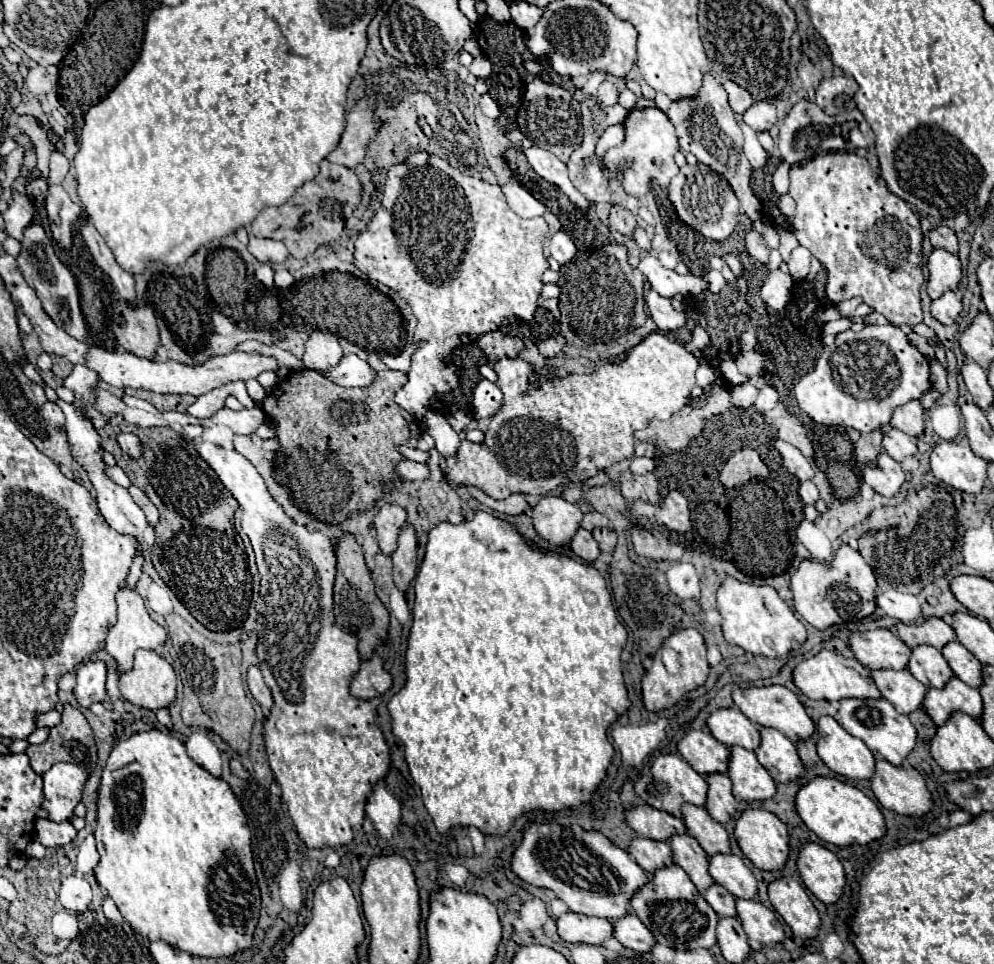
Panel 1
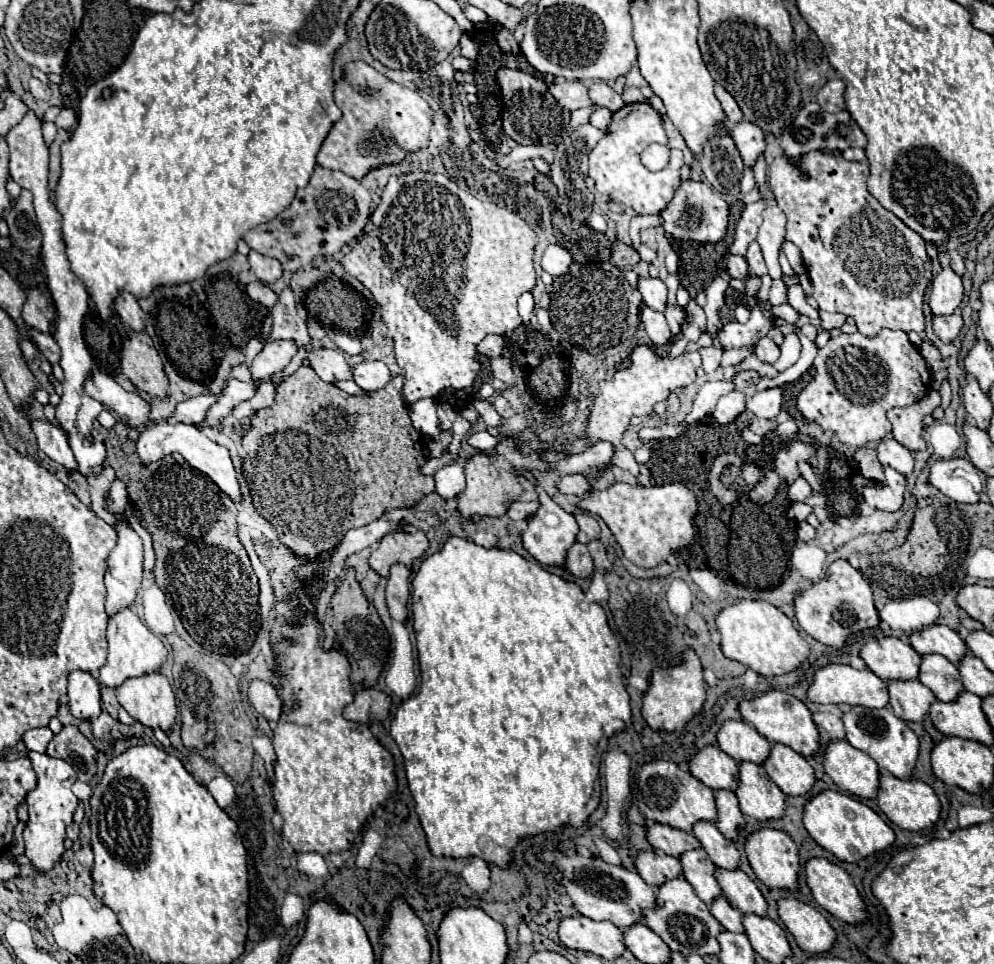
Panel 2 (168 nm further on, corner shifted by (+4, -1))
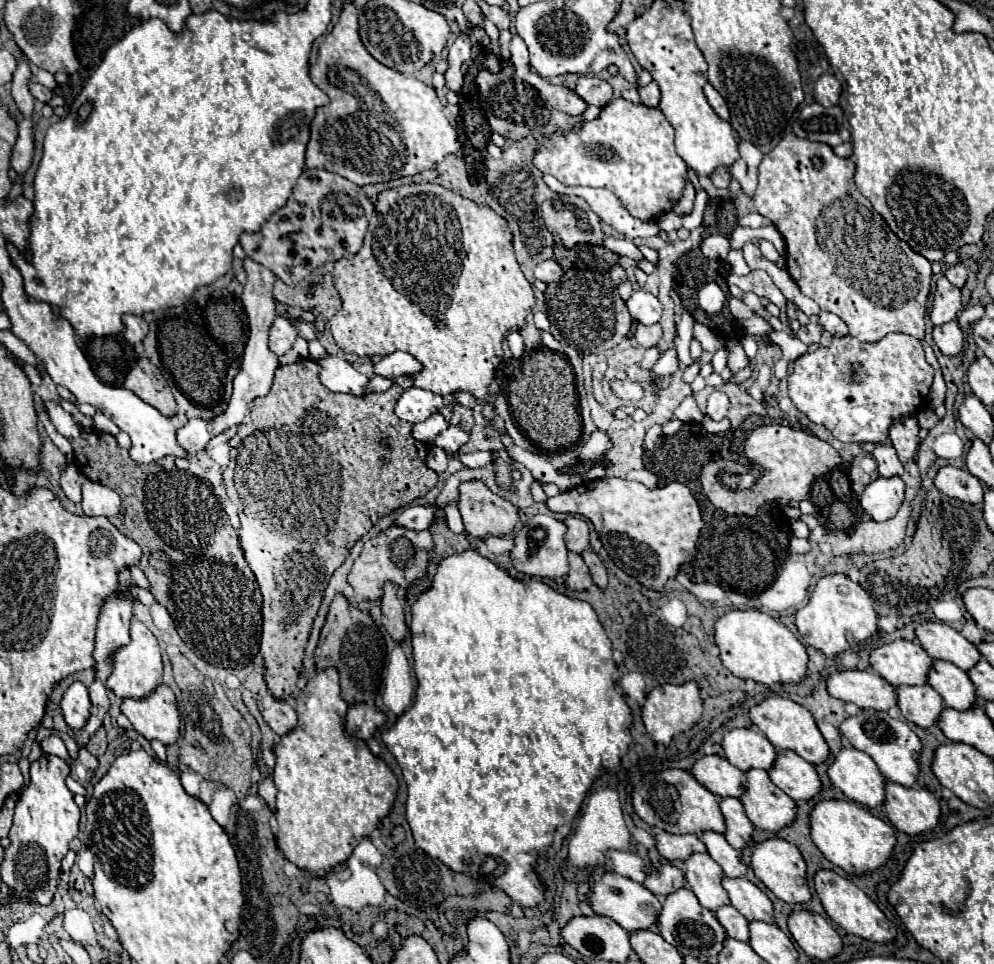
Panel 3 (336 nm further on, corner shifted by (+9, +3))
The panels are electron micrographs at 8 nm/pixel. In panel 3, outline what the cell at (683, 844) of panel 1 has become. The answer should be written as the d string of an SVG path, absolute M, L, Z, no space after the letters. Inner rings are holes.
M692 853L684 861L686 883L698 897L700 905L716 911L728 903L728 893L722 887L722 869L708 853Z

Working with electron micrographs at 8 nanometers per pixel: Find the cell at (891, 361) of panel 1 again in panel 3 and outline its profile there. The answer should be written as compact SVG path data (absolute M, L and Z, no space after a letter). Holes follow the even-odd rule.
M888 333L880 341L860 343L852 335L832 337L830 347L818 347L794 361L790 399L816 425L826 427L842 443L884 443L894 419L924 407L934 369L924 359L918 339Z

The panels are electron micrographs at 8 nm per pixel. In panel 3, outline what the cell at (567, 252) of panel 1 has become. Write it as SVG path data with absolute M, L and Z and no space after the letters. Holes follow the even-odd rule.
M544 259L542 263L536 265L534 269L534 277L544 281L544 283L550 283L550 281L560 281L562 279L562 267L558 265L556 259Z

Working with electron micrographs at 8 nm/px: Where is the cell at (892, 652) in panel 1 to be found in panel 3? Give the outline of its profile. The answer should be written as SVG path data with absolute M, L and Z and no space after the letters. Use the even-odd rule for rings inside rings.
M896 639L870 653L872 669L890 685L924 685L932 659L916 641Z

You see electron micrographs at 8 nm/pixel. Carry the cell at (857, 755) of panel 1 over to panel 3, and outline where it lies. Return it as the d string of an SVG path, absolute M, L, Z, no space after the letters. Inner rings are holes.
M842 747L828 767L828 777L848 799L876 807L884 803L884 777L864 751Z

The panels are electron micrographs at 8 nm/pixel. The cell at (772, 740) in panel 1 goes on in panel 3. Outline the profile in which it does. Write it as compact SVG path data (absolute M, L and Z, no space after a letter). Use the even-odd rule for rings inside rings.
M780 751L768 775L772 783L794 801L808 801L820 791L820 779L814 765L794 751Z

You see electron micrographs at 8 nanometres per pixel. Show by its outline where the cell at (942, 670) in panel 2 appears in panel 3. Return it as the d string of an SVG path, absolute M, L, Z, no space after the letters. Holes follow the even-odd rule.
M934 659L928 673L928 683L940 693L948 707L964 711L964 707L972 707L972 703L976 703L974 683L970 681L968 673L948 661Z

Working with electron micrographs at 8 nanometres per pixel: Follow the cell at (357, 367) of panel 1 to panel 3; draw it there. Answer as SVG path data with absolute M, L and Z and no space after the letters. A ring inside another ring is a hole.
M396 351L388 357L382 357L380 361L374 363L374 373L394 379L398 375L414 375L416 371L420 371L420 363L416 363L416 359L412 359L412 355Z

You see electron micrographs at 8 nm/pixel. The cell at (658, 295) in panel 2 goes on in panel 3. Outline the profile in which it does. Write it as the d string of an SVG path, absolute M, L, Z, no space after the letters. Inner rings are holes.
M636 289L630 299L626 301L630 315L644 325L652 325L658 323L662 317L662 303L658 301L656 295L652 295L650 291L644 289Z

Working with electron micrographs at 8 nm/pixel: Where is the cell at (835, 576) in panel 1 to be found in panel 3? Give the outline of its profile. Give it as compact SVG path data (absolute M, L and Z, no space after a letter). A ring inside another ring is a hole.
M826 573L820 577L810 603L796 611L796 627L802 639L822 651L826 657L834 657L844 649L852 649L858 643L872 637L878 629L878 617L872 607L872 597L844 573Z

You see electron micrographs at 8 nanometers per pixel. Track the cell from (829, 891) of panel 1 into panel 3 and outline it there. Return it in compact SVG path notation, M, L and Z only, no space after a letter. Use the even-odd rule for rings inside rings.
M822 869L822 871L818 871L814 875L814 887L816 887L816 893L818 893L818 897L822 901L822 907L828 913L828 917L836 925L840 925L844 931L854 933L858 937L864 937L868 941L878 941L878 943L886 943L886 941L890 941L896 935L896 929L886 919L886 915L850 879L838 875L832 869Z

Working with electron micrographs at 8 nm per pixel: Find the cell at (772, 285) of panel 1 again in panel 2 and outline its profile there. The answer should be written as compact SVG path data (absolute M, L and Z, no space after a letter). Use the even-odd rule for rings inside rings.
M767 303L765 307L755 305L753 311L751 311L751 319L745 325L737 323L737 321L723 325L719 329L719 333L713 337L713 343L719 345L719 347L723 347L723 349L745 347L745 345L757 343L773 327L773 319L767 319L763 315L763 309L771 309L771 303Z

